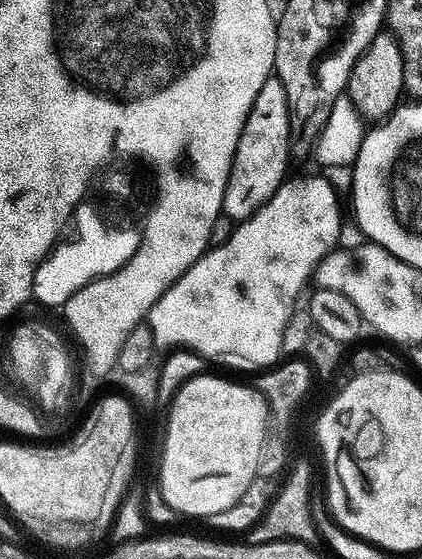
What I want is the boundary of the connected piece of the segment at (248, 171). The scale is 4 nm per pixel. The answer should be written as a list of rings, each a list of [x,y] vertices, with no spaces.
[[[270,77],[263,81],[263,89],[259,89],[255,105],[251,105],[251,113],[247,113],[247,121],[235,145],[235,157],[221,202],[222,212],[234,221],[252,217],[285,182],[285,170],[289,167],[289,147],[291,148],[291,136],[287,93],[284,92],[281,81]]]

